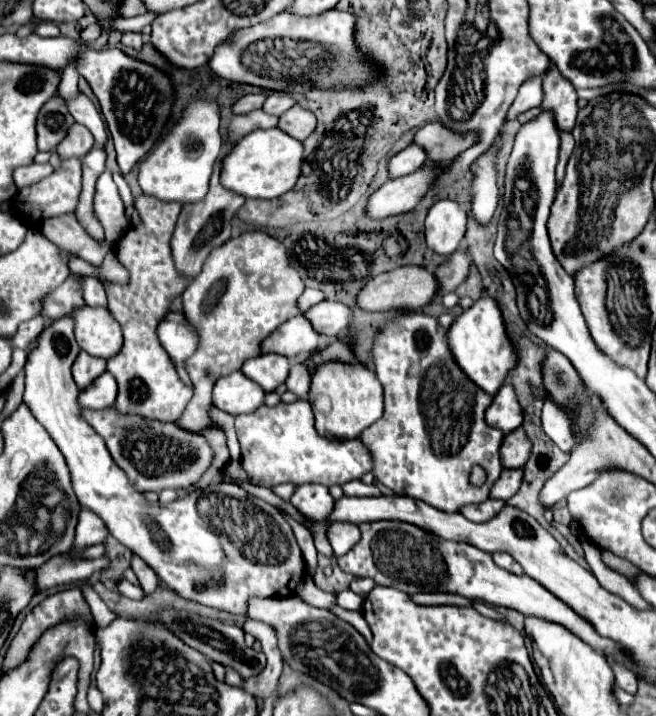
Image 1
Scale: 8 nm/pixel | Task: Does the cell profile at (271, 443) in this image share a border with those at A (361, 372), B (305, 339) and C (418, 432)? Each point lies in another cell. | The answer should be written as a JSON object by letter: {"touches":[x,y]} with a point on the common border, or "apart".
{"A":{"touches":[325,435]},"B":"apart","C":{"touches":[368,453]}}

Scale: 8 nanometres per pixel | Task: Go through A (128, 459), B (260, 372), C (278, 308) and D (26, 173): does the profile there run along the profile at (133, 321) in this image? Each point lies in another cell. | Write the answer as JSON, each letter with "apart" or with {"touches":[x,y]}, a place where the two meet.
{"A":{"touches":[142,416]},"B":"apart","C":{"touches":[186,404]},"D":"apart"}

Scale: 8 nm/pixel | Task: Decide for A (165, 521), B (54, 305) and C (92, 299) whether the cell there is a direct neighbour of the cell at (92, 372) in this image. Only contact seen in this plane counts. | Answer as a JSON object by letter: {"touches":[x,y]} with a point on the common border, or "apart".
{"A":{"touches":[72,374]},"B":"apart","C":"apart"}

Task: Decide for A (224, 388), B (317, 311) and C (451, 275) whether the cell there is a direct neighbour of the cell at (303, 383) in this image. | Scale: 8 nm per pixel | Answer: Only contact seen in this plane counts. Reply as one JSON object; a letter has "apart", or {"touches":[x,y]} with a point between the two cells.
{"A":"apart","B":"apart","C":"apart"}

